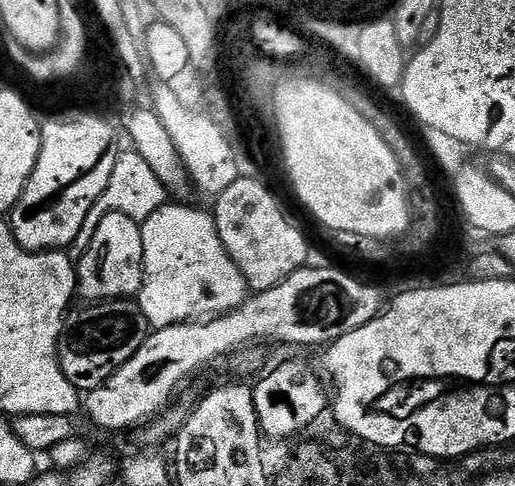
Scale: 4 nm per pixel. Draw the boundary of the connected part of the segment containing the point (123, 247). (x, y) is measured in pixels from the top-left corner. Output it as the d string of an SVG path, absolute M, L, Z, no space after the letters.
M121 212L104 214L93 240L89 240L77 262L77 294L84 303L112 302L118 298L134 299L143 287L143 227Z

